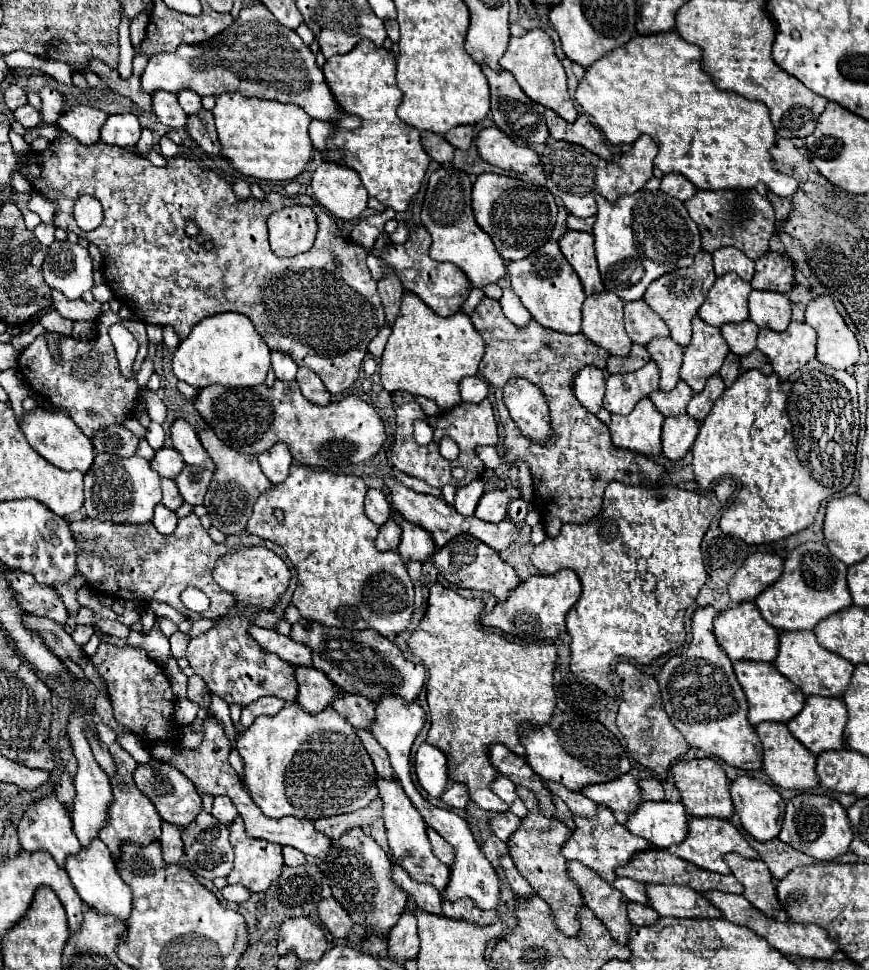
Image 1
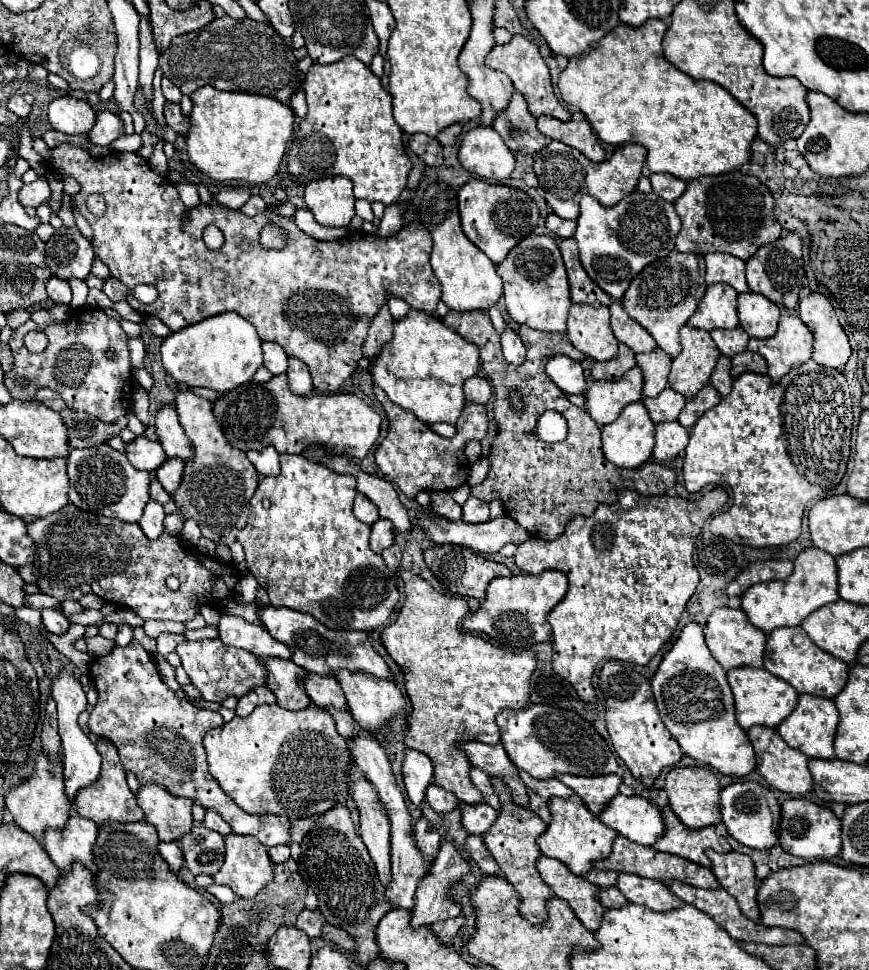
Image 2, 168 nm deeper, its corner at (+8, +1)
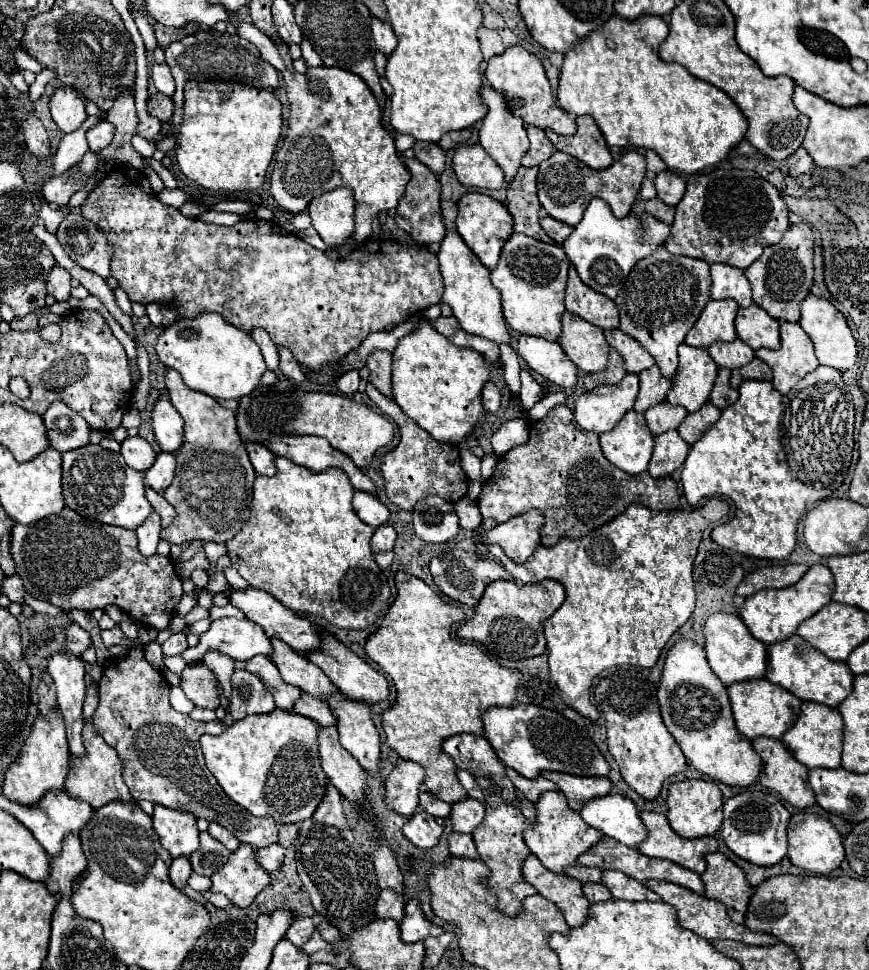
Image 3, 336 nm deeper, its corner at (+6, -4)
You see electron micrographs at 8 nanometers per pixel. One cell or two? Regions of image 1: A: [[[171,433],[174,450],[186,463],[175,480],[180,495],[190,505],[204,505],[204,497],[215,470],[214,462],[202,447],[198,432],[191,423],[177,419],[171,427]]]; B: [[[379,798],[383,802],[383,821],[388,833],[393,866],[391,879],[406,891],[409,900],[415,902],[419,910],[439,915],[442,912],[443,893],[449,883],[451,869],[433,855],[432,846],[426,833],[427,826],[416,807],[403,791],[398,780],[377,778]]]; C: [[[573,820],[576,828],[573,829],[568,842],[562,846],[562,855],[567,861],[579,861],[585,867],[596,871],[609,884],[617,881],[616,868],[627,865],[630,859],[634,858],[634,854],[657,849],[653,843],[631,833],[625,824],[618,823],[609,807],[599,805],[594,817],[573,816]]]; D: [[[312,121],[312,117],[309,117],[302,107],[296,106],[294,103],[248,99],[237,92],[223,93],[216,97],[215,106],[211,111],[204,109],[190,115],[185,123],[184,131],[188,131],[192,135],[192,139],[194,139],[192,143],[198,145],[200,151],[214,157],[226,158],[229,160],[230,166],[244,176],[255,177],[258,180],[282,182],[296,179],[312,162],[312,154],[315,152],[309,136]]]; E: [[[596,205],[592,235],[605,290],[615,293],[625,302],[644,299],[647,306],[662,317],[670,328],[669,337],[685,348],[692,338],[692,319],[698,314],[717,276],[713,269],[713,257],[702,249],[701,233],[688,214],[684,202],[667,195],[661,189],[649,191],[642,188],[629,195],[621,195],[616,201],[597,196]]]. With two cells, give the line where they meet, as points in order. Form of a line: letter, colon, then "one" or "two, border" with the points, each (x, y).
A: two, border (186, 465), (194, 464), (205, 467), (212, 472)
B: two, border (394, 861), (416, 881), (433, 885), (442, 893)
C: one
D: two, border (211, 111), (220, 153), (223, 157)
E: two, border (702, 249), (689, 266), (675, 268), (656, 278), (647, 287), (642, 296), (643, 298)

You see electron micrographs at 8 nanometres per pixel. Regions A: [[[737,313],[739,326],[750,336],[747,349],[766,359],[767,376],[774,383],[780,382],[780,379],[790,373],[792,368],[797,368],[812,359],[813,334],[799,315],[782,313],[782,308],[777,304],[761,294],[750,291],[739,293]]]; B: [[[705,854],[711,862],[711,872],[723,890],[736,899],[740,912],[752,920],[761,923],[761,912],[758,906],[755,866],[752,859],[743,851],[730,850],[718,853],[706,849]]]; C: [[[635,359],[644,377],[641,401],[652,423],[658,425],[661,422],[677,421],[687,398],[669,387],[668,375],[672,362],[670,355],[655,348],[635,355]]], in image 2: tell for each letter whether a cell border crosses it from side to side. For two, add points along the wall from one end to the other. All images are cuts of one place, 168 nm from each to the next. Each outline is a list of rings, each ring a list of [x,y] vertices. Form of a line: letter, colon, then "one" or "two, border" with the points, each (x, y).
A: two, border (782, 313), (778, 319), (776, 331), (770, 337), (750, 337)
B: one
C: two, border (668, 387), (662, 389), (656, 395), (641, 399)

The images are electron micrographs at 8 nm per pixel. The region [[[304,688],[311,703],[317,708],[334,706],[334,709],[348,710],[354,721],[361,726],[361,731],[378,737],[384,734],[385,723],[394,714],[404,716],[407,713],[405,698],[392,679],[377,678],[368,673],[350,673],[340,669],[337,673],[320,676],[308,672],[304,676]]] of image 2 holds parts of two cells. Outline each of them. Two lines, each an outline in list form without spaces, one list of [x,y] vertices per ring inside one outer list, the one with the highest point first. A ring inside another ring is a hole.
[[[346,669],[337,670],[333,676],[344,692],[348,712],[361,726],[361,731],[380,737],[384,734],[385,723],[389,722],[394,714],[404,716],[407,713],[405,698],[392,679],[377,678],[368,673],[350,673]]]
[[[311,672],[304,676],[304,688],[317,708],[332,707],[347,710],[347,702],[340,684],[333,674],[320,676]]]

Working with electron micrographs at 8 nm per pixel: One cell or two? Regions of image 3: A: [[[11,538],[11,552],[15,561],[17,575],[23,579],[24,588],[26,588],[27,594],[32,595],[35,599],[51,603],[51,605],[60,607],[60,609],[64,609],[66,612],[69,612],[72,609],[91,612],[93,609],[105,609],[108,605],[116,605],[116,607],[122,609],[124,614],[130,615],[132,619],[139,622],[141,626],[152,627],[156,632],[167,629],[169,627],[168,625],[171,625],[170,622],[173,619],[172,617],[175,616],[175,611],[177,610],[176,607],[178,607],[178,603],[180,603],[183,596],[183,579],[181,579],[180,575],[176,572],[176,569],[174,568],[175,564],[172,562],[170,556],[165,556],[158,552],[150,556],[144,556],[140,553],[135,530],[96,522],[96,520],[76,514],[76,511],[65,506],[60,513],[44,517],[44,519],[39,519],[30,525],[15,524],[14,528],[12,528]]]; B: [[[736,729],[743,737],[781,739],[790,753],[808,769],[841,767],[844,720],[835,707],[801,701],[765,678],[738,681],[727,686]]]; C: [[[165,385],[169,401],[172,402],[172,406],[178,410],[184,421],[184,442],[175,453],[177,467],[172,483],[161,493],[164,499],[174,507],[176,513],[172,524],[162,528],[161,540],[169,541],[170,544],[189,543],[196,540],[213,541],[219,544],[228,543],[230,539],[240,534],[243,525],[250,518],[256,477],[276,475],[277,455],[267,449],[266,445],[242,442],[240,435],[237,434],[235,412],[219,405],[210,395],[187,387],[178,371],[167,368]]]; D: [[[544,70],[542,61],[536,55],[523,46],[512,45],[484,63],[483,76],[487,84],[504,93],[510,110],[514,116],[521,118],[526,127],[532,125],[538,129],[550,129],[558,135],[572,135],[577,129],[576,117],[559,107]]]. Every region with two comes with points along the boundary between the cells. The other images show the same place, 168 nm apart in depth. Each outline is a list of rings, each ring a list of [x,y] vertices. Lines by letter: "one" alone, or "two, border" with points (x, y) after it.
A: one
B: two, border (803, 702), (800, 705), (795, 721), (781, 735), (781, 738)
C: two, border (245, 442), (245, 451), (257, 475)
D: one

